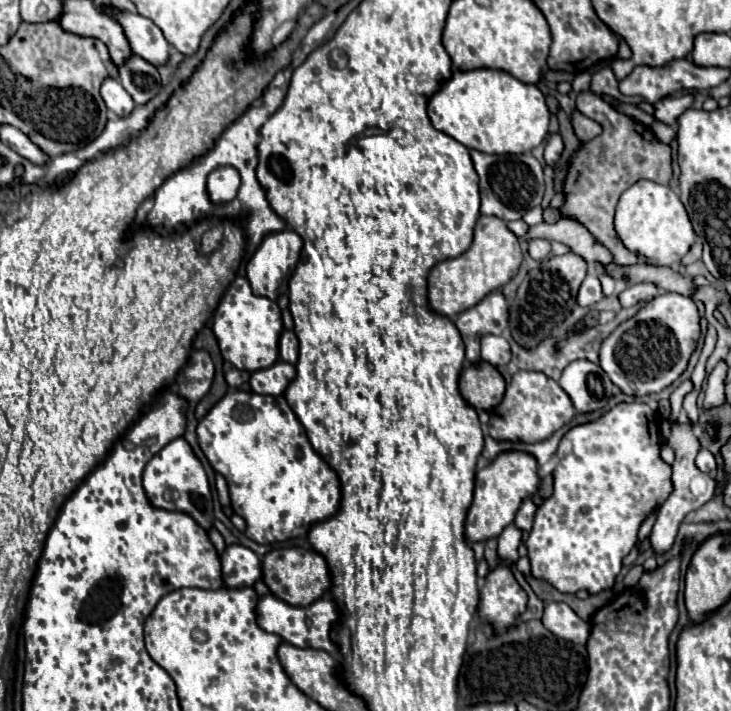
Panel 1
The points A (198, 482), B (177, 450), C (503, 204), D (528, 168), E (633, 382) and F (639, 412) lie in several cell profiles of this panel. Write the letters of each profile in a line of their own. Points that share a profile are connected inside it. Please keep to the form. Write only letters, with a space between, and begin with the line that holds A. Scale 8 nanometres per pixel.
A B
C D
E
F

